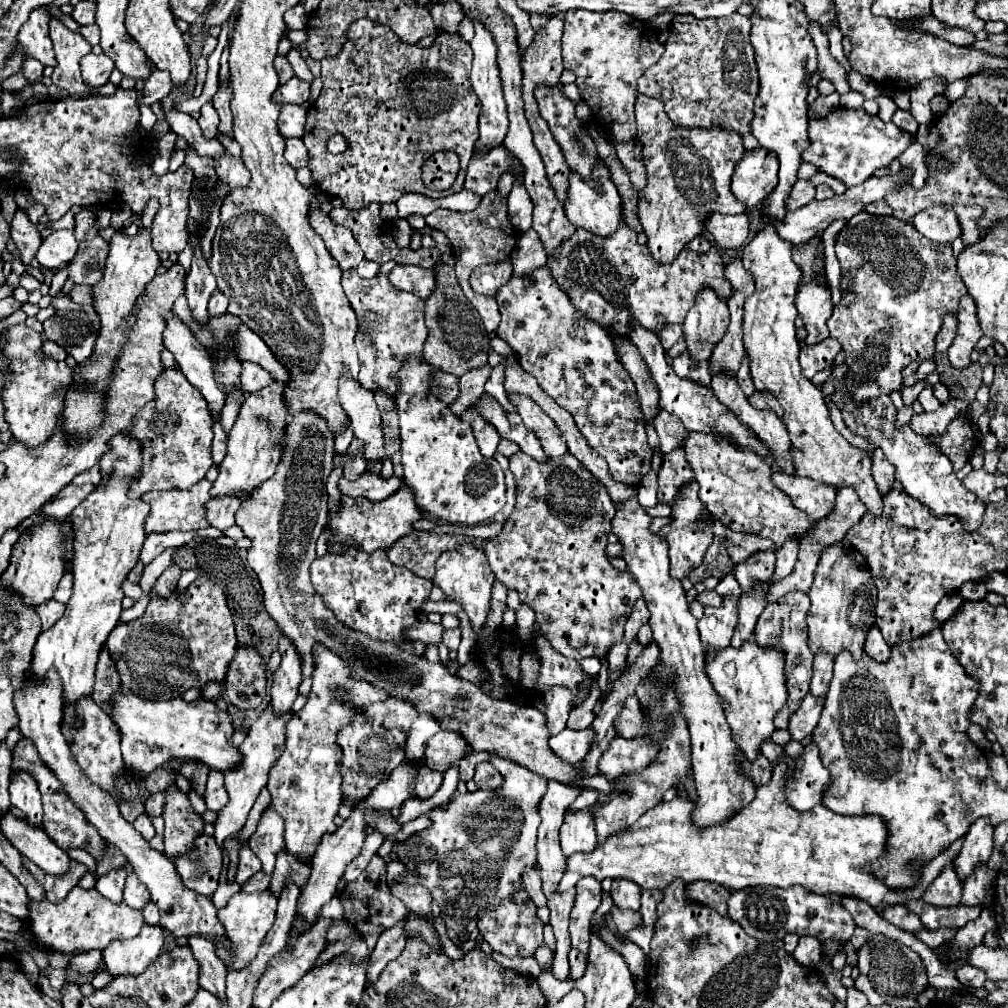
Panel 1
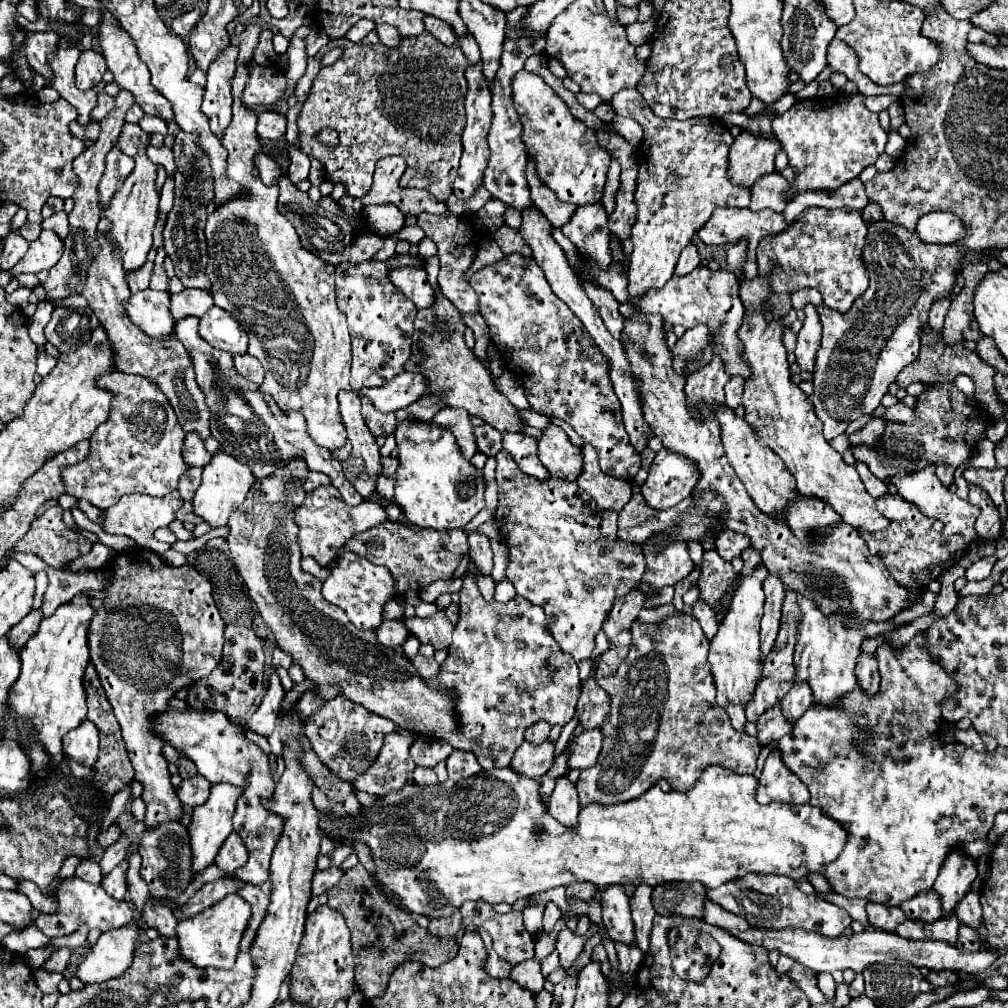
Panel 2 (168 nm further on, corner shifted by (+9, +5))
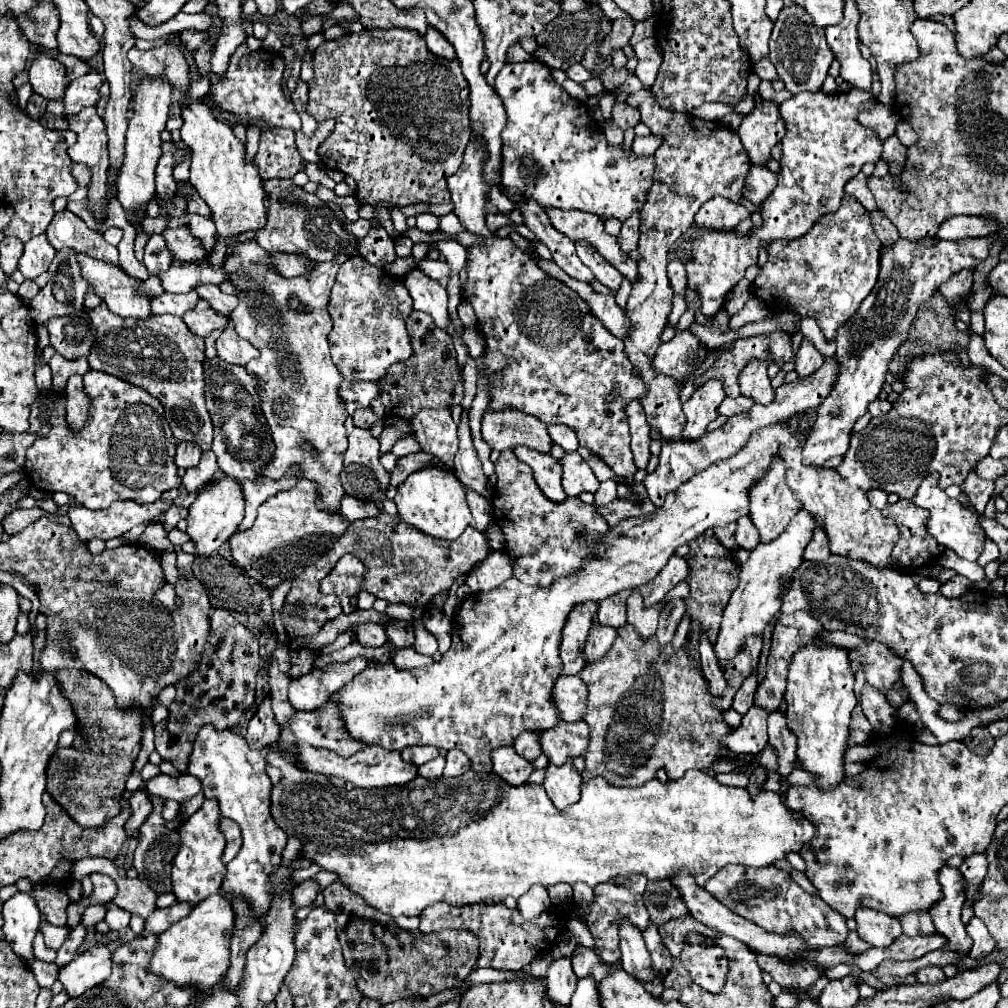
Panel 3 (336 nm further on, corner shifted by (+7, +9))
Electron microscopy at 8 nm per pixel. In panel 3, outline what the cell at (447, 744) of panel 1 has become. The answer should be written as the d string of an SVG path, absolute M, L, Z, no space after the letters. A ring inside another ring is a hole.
M411 747L411 749L403 749L403 753L401 753L401 757L403 757L403 761L407 761L407 763L413 763L413 765L425 765L427 761L431 761L431 759L435 759L435 757L439 757L439 749L431 749L431 747Z

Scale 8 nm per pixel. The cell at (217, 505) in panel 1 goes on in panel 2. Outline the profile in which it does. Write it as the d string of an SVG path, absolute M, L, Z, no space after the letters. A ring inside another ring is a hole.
M187 501L187 503L177 511L177 519L179 519L179 521L183 521L183 523L185 523L185 521L189 521L189 523L195 523L195 525L203 521L201 517L197 517L197 515L193 513L193 503L191 503L191 501Z

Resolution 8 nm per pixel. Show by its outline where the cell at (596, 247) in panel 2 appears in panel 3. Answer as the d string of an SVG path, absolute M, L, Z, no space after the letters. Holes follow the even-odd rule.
M577 245L577 255L593 271L593 275L613 295L617 295L617 291L621 287L621 281L623 281L623 275L613 265L607 265L607 261L603 261L603 257L599 257L599 253L595 253L595 249L591 249L591 245Z

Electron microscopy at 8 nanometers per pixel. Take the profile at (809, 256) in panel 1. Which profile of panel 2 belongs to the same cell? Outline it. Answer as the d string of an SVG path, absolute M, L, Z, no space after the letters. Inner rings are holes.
M811 207L801 213L801 221L793 225L793 229L777 235L777 237L765 237L761 245L757 247L757 265L759 275L769 273L773 265L781 265L783 271L779 275L771 275L771 289L773 293L795 293L805 287L815 287L823 295L823 303L831 309L837 309L841 313L849 311L853 301L865 293L869 285L869 275L865 273L863 261L861 261L861 249L865 245L867 227L861 219L859 211L847 211L847 209L825 209L825 207Z

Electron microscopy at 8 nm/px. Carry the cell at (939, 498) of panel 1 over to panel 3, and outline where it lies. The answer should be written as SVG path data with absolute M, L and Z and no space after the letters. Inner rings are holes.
M931 473L923 479L917 495L913 497L913 503L927 509L929 511L929 519L927 519L927 531L939 541L939 545L955 551L961 559L967 561L977 561L977 557L983 551L983 543L985 543L985 535L983 529L977 525L977 513L973 513L973 509L963 507L957 499L949 499L945 495L943 489L939 489L937 485L939 475Z

